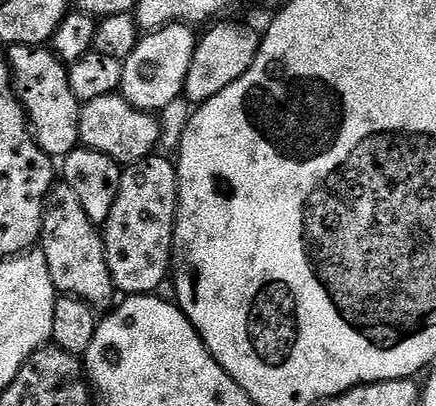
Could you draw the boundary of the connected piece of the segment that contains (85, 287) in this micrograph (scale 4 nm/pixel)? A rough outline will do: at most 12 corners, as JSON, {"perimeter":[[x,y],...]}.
{"perimeter":[[60,182],[38,248],[57,293],[96,310],[114,289],[101,229]]}

